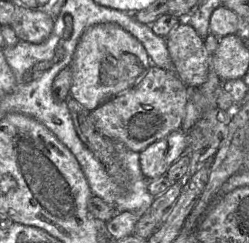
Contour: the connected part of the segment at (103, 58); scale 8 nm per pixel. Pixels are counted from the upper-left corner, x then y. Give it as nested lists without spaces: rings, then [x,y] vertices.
[[[112,23],[87,28],[81,35],[69,67],[72,71],[70,96],[89,111],[137,85],[152,67],[144,46],[128,31]]]

